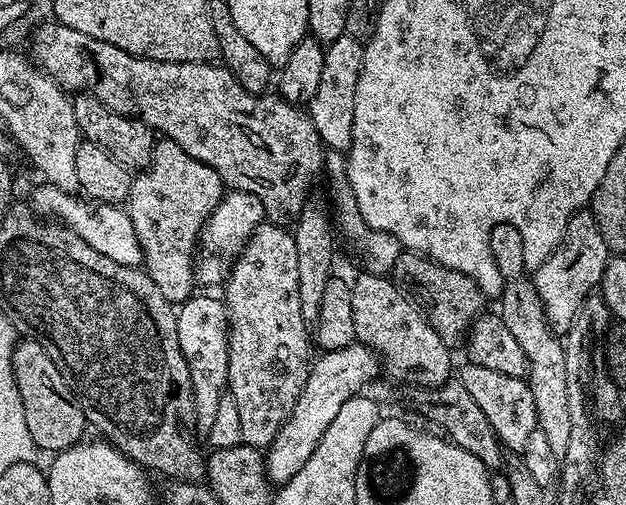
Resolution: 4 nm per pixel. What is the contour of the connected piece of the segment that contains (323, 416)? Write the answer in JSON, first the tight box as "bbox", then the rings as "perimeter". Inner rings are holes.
{"bbox":[265,343,381,486],"perimeter":[[[352,343],[340,349],[328,349],[318,354],[320,357],[310,362],[305,379],[305,387],[289,415],[289,419],[277,431],[273,443],[266,446],[265,460],[267,462],[267,480],[272,486],[284,485],[305,463],[309,460],[309,455],[313,455],[313,450],[317,448],[317,443],[321,443],[321,435],[329,428],[329,423],[333,423],[333,418],[337,416],[337,411],[341,411],[341,406],[349,403],[349,399],[360,396],[363,389],[375,376],[380,376],[381,362],[365,345]]]}

